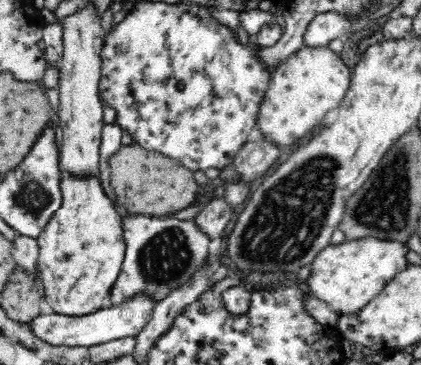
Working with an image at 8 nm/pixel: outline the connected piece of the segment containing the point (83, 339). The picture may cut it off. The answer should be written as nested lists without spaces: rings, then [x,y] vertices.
[[[139,291],[115,304],[108,304],[107,307],[100,308],[98,311],[94,310],[94,313],[88,315],[72,316],[54,311],[45,311],[31,321],[31,326],[34,335],[38,335],[42,340],[52,345],[90,347],[123,337],[136,337],[149,322],[148,319],[150,319],[156,305],[154,294]]]

